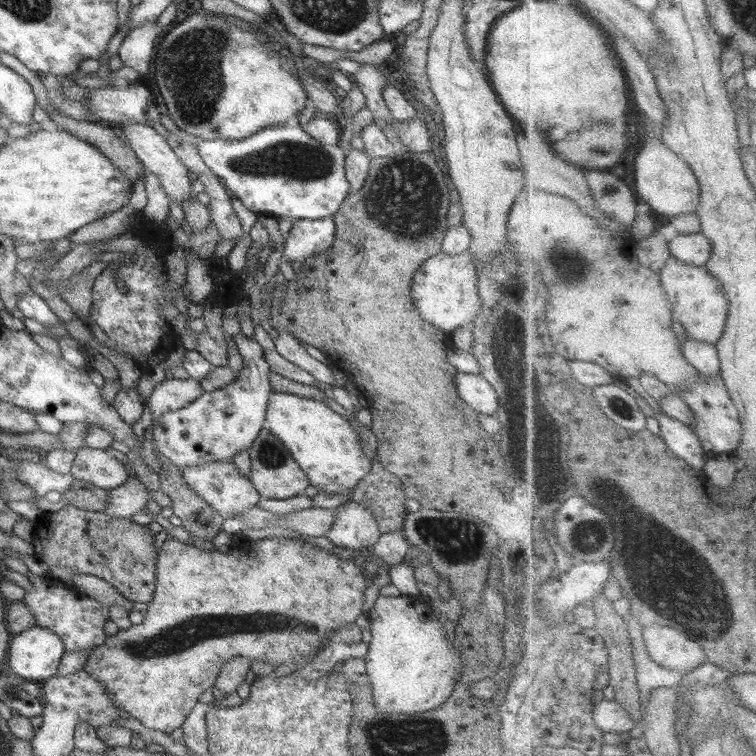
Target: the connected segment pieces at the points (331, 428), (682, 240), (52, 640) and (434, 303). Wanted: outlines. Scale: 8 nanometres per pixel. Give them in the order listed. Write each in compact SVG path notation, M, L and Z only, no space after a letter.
M273 390L268 398L262 430L274 434L284 444L298 467L307 475L309 486L327 495L350 496L377 463L371 462L362 450L360 436L348 418L330 409L324 401Z
M680 234L670 240L671 252L680 261L704 267L715 252L713 241L706 234Z
M30 627L30 629L15 634L9 641L7 668L29 681L38 680L42 682L44 679L56 675L58 664L62 656L66 654L62 638L58 637L56 633L42 627Z
M442 251L422 262L412 276L412 302L416 305L422 319L445 333L460 328L464 322L474 320L482 308L482 297L478 294L478 268L474 256L467 252L462 255L448 255Z

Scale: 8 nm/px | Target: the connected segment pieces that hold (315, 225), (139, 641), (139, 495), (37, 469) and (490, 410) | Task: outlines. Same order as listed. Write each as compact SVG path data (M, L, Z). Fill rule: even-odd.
M331 217L320 220L296 220L285 238L283 257L296 265L306 258L328 251L334 243L335 222Z
M168 538L158 552L154 596L143 622L120 629L108 636L104 644L94 647L84 669L108 689L124 718L132 716L150 730L172 733L190 715L200 693L215 686L216 676L228 660L244 656L307 672L312 660L327 646L326 638L336 639L339 628L367 615L362 608L370 577L359 561L354 563L354 572L322 572L324 568L334 568L334 564L336 554L302 538L242 538L226 553Z
M137 477L107 492L109 504L104 513L111 517L130 518L134 513L141 513L152 500L151 491Z
M21 460L17 474L19 480L30 485L38 497L44 497L50 491L58 491L61 494L67 492L70 486L77 481L70 473L60 474L44 465L34 464L27 460Z
M457 371L454 385L466 405L480 414L495 415L500 406L498 393L482 375Z

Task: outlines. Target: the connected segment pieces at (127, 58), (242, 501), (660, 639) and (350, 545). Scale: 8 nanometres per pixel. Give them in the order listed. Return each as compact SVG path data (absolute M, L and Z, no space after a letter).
M156 21L133 28L121 46L115 49L123 66L130 66L142 75L146 74L150 70L150 64L153 64L156 42L161 38L162 32L168 31L169 28L158 26Z
M231 460L205 462L205 464L198 464L193 468L184 468L181 470L181 474L197 496L215 512L220 513L224 519L236 517L238 514L251 510L262 498L249 478L241 474Z
M670 626L645 627L645 639L652 658L678 672L694 671L709 662L706 648L694 640L684 640L684 632Z
M349 500L335 512L336 521L324 536L335 546L346 548L349 553L363 555L382 535L372 514L360 504Z

